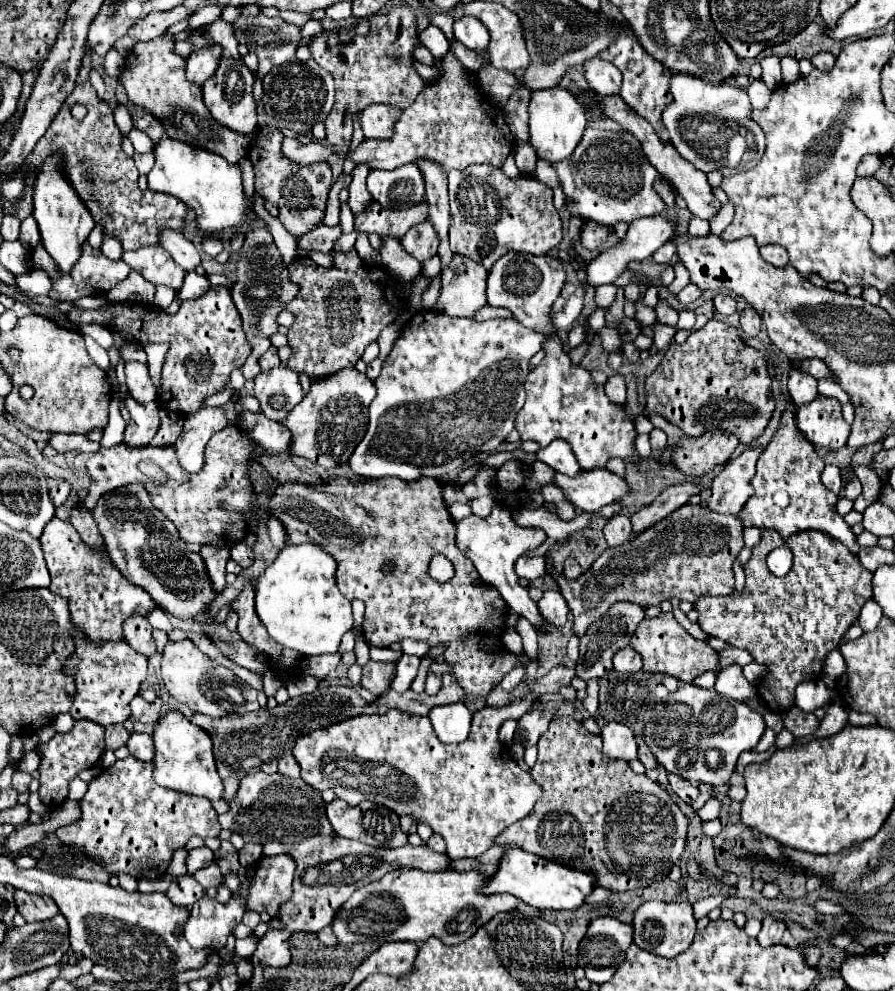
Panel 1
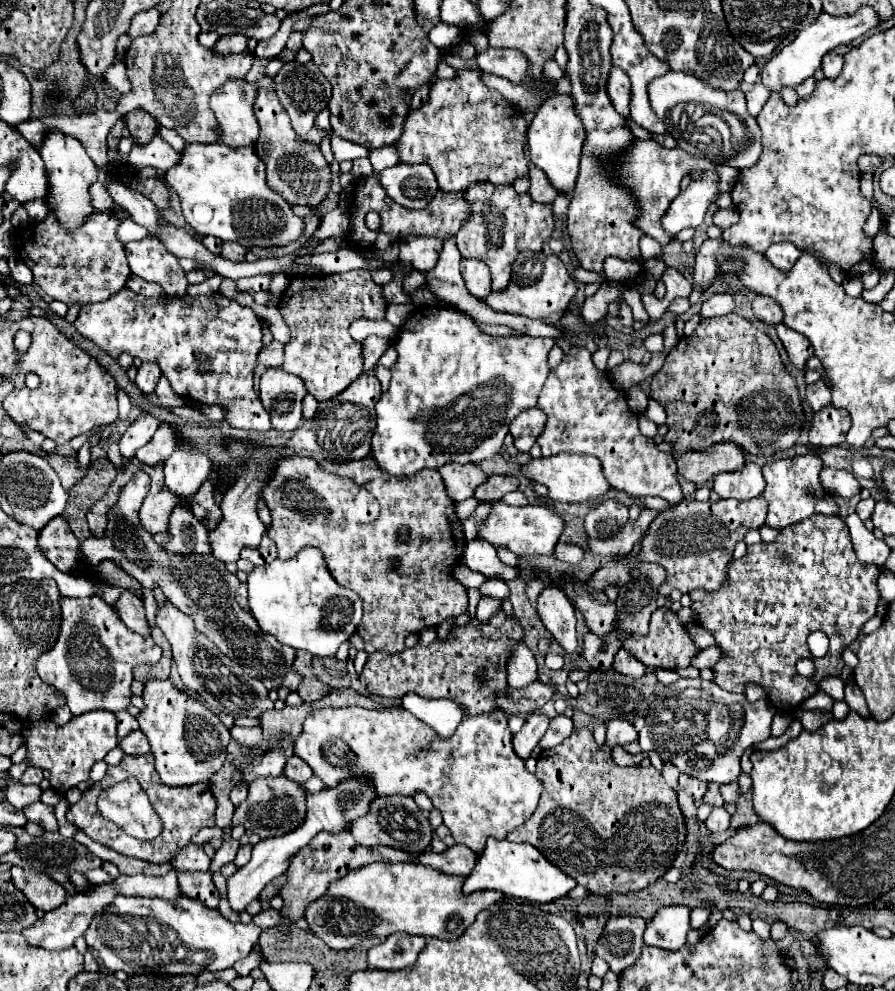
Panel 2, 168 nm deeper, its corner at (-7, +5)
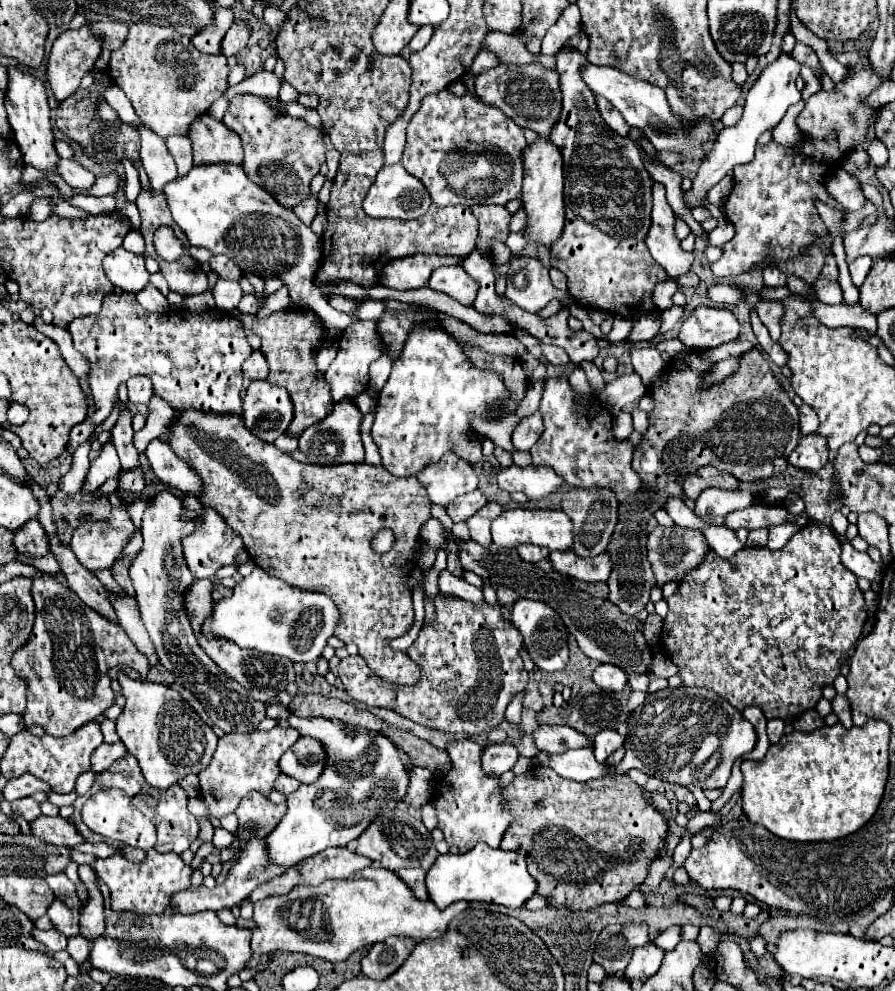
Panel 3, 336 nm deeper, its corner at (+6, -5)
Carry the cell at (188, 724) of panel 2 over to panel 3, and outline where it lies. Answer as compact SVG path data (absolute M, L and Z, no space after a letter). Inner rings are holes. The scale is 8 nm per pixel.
M119 674L119 684L127 704L115 722L117 734L127 752L137 758L141 772L151 786L167 790L183 776L199 774L209 766L217 748L217 736L179 692L163 684L131 680L127 674Z

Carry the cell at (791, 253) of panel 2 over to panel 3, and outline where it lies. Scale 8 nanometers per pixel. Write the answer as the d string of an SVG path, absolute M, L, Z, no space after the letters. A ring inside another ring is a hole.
M765 268L763 278L765 278L765 286L769 288L779 288L779 286L785 286L787 282L787 276L779 268Z

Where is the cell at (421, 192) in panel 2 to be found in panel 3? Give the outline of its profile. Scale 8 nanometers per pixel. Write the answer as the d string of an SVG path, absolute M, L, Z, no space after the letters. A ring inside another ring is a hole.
M401 164L385 166L379 170L375 184L363 200L363 210L371 218L395 218L395 220L413 220L421 218L431 206L431 198L421 180L411 176Z

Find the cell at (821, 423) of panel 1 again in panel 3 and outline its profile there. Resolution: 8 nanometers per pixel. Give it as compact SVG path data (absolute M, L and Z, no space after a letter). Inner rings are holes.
M809 434L801 436L799 446L789 454L787 462L799 470L805 472L817 472L827 464L827 440L821 438L819 434Z

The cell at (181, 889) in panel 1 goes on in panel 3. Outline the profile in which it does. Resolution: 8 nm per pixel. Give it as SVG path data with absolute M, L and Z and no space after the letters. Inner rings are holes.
M327 848L315 854L315 858L307 858L297 866L293 866L287 874L283 874L283 878L279 876L279 878L273 878L271 882L261 884L251 894L251 902L257 902L273 894L287 894L293 886L299 886L299 884L317 886L329 878L349 878L353 872L363 870L369 864L371 864L369 858L349 852L347 848Z

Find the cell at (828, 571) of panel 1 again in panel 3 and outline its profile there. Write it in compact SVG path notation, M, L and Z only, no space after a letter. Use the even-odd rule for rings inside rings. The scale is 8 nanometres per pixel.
M811 520L803 530L799 530L791 540L781 548L781 550L769 550L763 546L745 546L739 550L733 558L721 558L713 550L705 554L705 562L701 562L697 568L685 574L681 588L677 594L671 598L665 598L669 604L669 612L663 620L663 630L661 630L661 646L665 648L667 656L675 666L679 668L677 676L683 680L683 686L699 686L713 690L727 698L731 706L737 706L739 710L745 710L749 706L759 706L765 712L767 720L773 718L789 718L789 716L799 716L799 712L815 708L815 704L821 700L821 692L825 686L833 684L833 680L839 676L841 664L849 662L849 652L855 648L857 640L861 638L861 630L865 624L865 600L861 596L861 590L857 588L857 578L841 564L841 544L833 530L821 522Z

